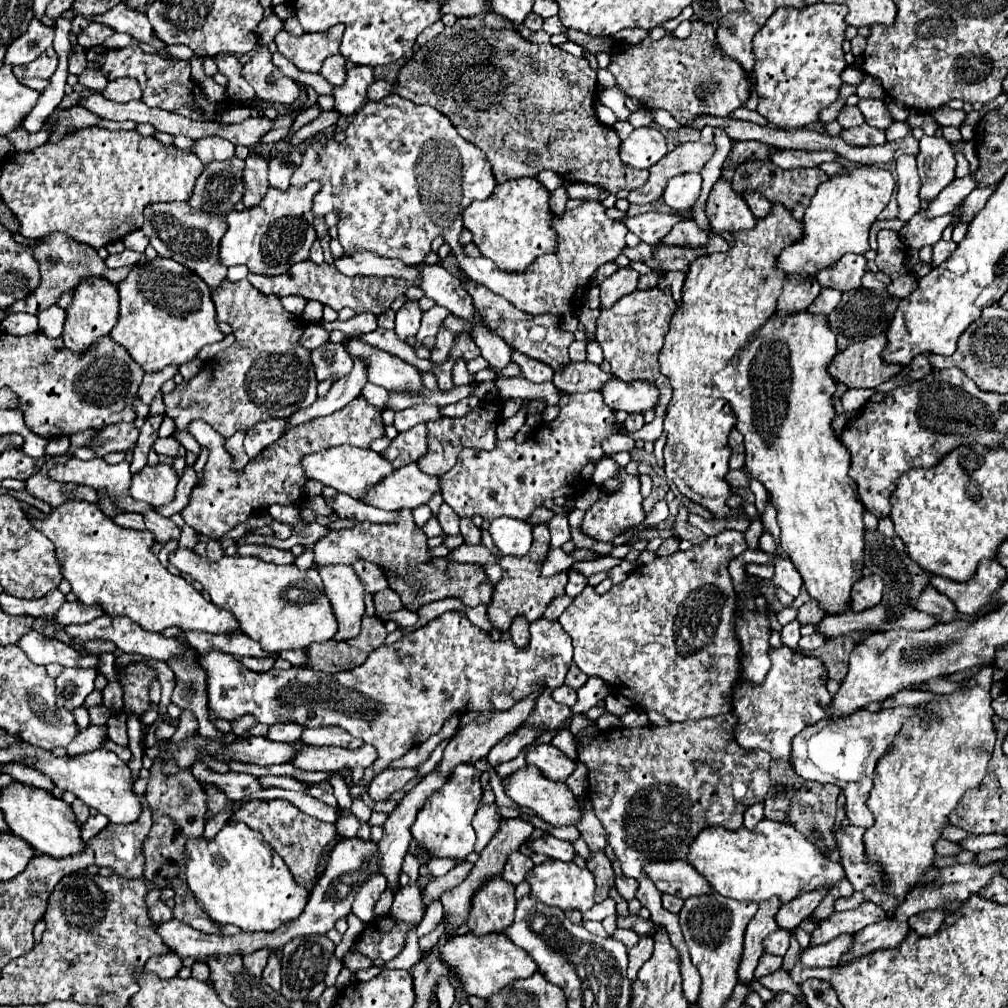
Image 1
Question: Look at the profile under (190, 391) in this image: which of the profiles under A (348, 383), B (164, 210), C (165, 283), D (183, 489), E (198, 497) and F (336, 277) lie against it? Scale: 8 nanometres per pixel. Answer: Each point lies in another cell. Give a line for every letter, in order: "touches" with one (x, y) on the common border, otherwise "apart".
A: touches (302, 408)
B: touches (219, 283)
C: touches (214, 306)
D: apart
E: touches (208, 425)
F: touches (260, 290)

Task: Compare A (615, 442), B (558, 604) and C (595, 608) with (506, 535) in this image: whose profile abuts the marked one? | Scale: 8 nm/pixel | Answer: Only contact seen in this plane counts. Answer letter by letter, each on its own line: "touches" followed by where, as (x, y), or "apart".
A: apart
B: apart
C: apart

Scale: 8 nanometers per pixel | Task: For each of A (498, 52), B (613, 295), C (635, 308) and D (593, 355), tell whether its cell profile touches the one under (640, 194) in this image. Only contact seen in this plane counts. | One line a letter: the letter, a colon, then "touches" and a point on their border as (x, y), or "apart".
A: touches (641, 185)
B: apart
C: apart
D: apart

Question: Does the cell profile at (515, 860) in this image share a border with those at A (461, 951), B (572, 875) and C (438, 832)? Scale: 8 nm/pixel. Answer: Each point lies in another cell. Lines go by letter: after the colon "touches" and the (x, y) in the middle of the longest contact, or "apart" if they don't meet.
A: apart
B: touches (528, 871)
C: apart

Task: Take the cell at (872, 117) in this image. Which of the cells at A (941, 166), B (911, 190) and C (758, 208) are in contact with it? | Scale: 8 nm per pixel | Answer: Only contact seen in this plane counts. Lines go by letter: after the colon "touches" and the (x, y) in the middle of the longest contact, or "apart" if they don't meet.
A: apart
B: apart
C: apart

